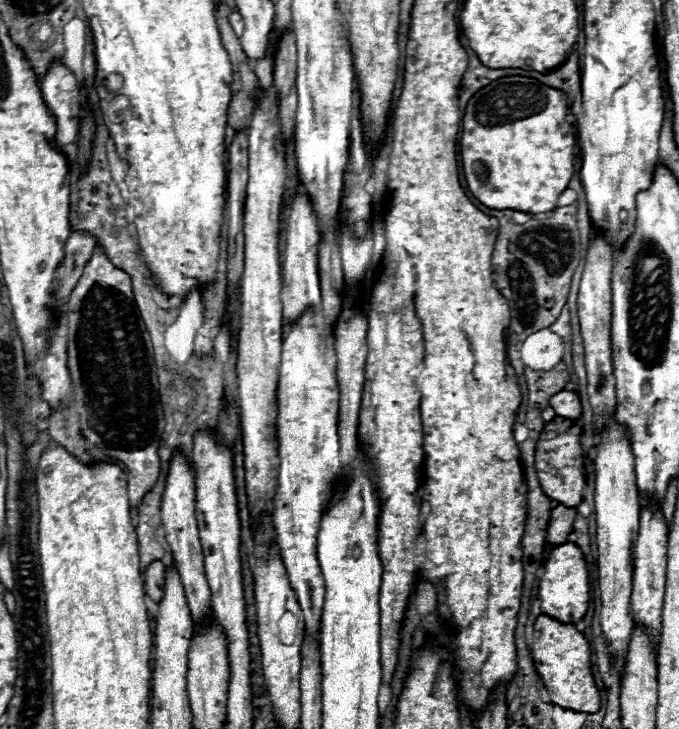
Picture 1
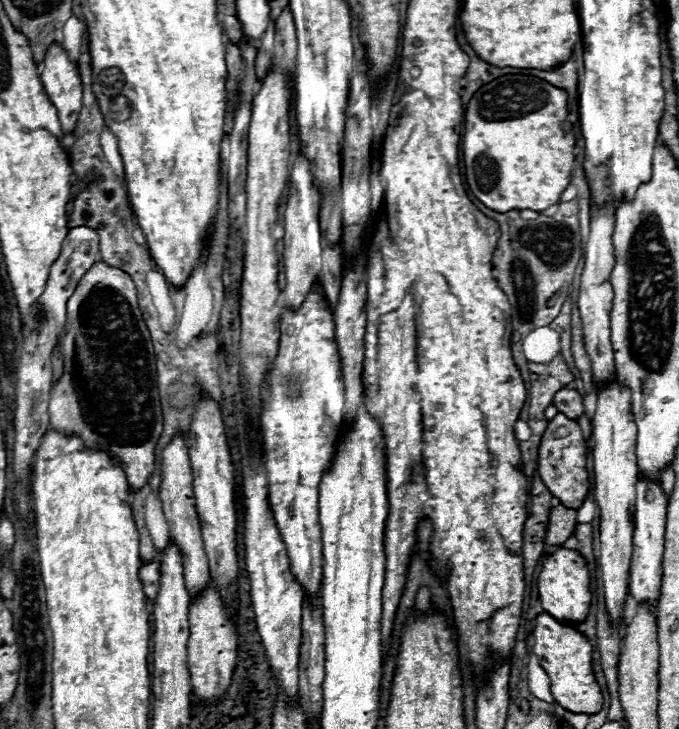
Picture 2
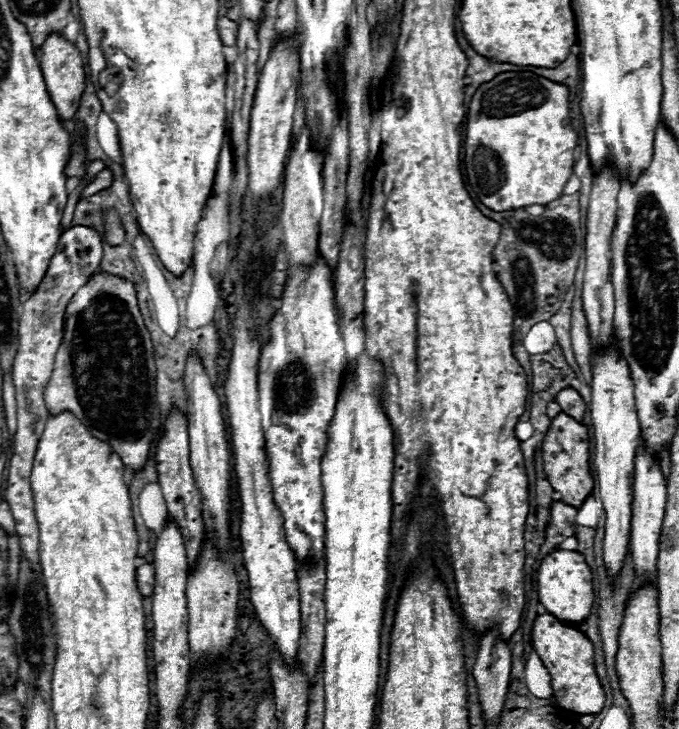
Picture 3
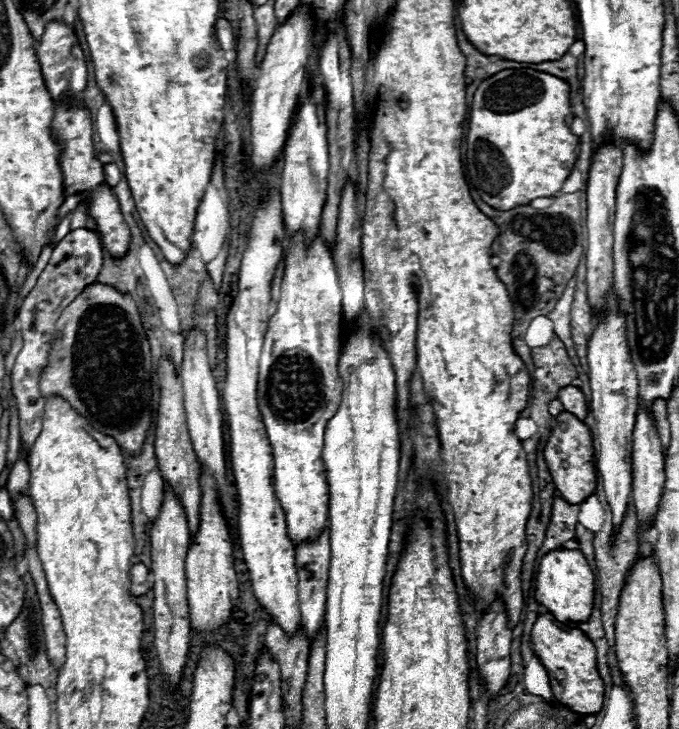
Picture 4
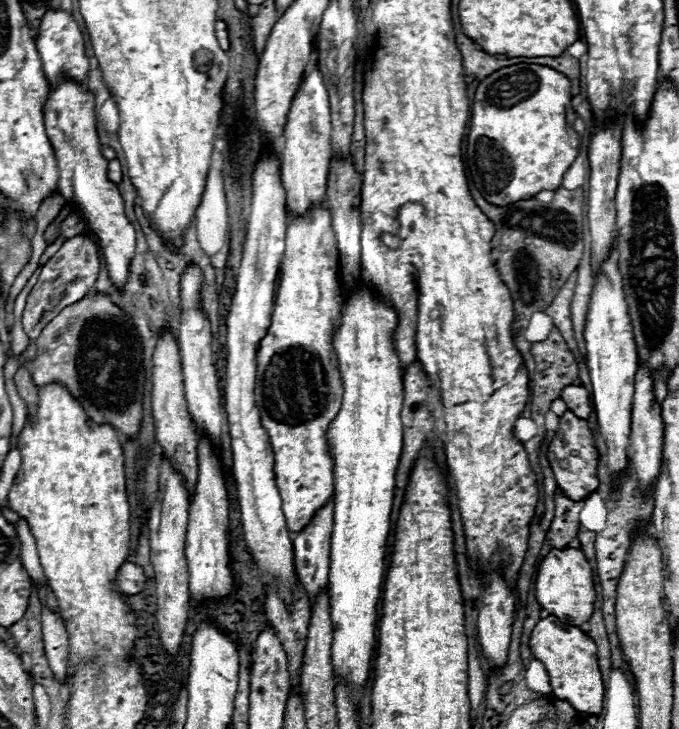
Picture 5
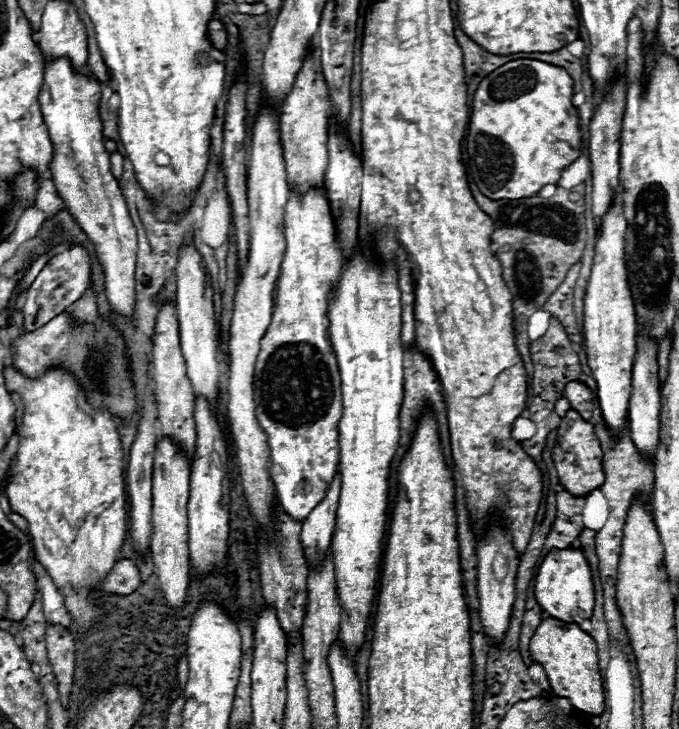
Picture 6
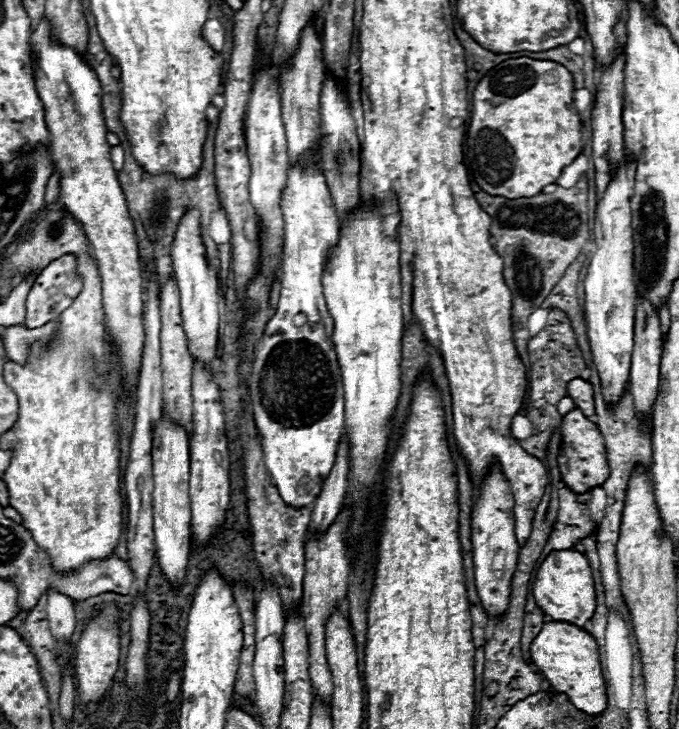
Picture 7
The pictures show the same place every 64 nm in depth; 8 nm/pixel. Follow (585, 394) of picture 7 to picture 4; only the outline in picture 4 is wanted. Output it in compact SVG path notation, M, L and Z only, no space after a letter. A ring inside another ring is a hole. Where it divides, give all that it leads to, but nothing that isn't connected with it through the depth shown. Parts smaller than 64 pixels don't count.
M566 386L566 390L560 390L558 392L558 400L562 402L564 410L574 414L578 420L584 420L586 414L588 414L588 404L586 404L586 398L584 394L580 392L580 388L576 386Z

